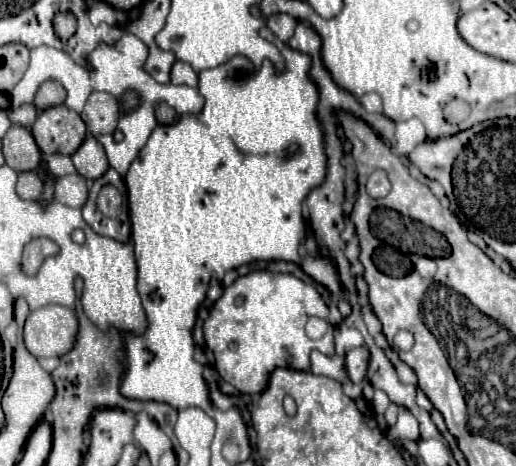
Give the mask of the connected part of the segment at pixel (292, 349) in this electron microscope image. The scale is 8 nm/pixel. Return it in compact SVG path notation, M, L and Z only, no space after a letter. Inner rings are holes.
M261 270L239 276L231 286L223 288L223 296L213 304L203 324L205 344L215 356L219 376L241 394L259 394L265 390L269 374L279 366L309 370L311 350L333 354L333 330L319 340L311 340L305 334L305 324L311 316L327 320L329 310L319 292L293 274ZM237 296L245 298L241 306L235 304Z

